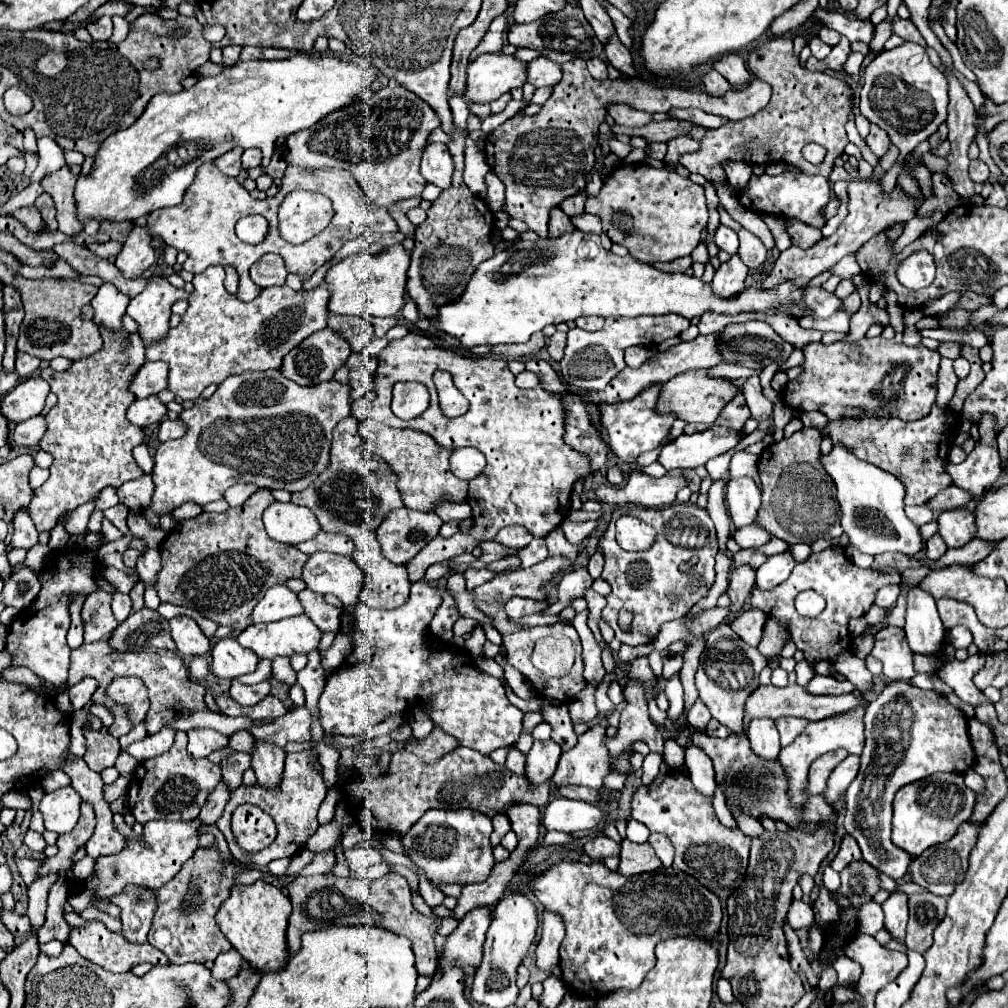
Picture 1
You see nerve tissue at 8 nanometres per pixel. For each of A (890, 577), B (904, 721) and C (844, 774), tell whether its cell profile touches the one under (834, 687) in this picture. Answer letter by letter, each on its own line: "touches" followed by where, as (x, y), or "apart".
A: touches (852, 683)
B: apart
C: apart

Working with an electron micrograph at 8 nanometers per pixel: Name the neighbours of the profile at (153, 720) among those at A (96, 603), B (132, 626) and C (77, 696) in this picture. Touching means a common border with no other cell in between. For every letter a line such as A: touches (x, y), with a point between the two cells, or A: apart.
A: touches (96, 641)
B: touches (138, 650)
C: touches (91, 677)

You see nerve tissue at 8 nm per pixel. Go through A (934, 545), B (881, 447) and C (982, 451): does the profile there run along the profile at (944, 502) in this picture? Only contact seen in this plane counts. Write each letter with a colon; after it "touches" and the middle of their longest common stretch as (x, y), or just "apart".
A: apart
B: touches (938, 493)
C: touches (963, 489)

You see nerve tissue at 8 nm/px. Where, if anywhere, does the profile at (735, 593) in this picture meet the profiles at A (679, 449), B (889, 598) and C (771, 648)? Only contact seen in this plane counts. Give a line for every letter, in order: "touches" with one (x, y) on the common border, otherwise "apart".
A: apart
B: apart
C: apart

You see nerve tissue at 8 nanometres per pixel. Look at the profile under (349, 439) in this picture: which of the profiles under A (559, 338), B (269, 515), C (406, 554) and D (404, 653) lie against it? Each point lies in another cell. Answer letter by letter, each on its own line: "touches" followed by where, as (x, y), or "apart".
A: apart
B: touches (309, 509)
C: touches (379, 542)
D: touches (385, 608)

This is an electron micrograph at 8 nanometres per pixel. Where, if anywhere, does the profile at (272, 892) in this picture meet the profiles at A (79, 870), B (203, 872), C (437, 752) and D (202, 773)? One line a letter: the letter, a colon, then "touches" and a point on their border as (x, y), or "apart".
A: apart
B: touches (217, 922)
C: apart
D: apart

